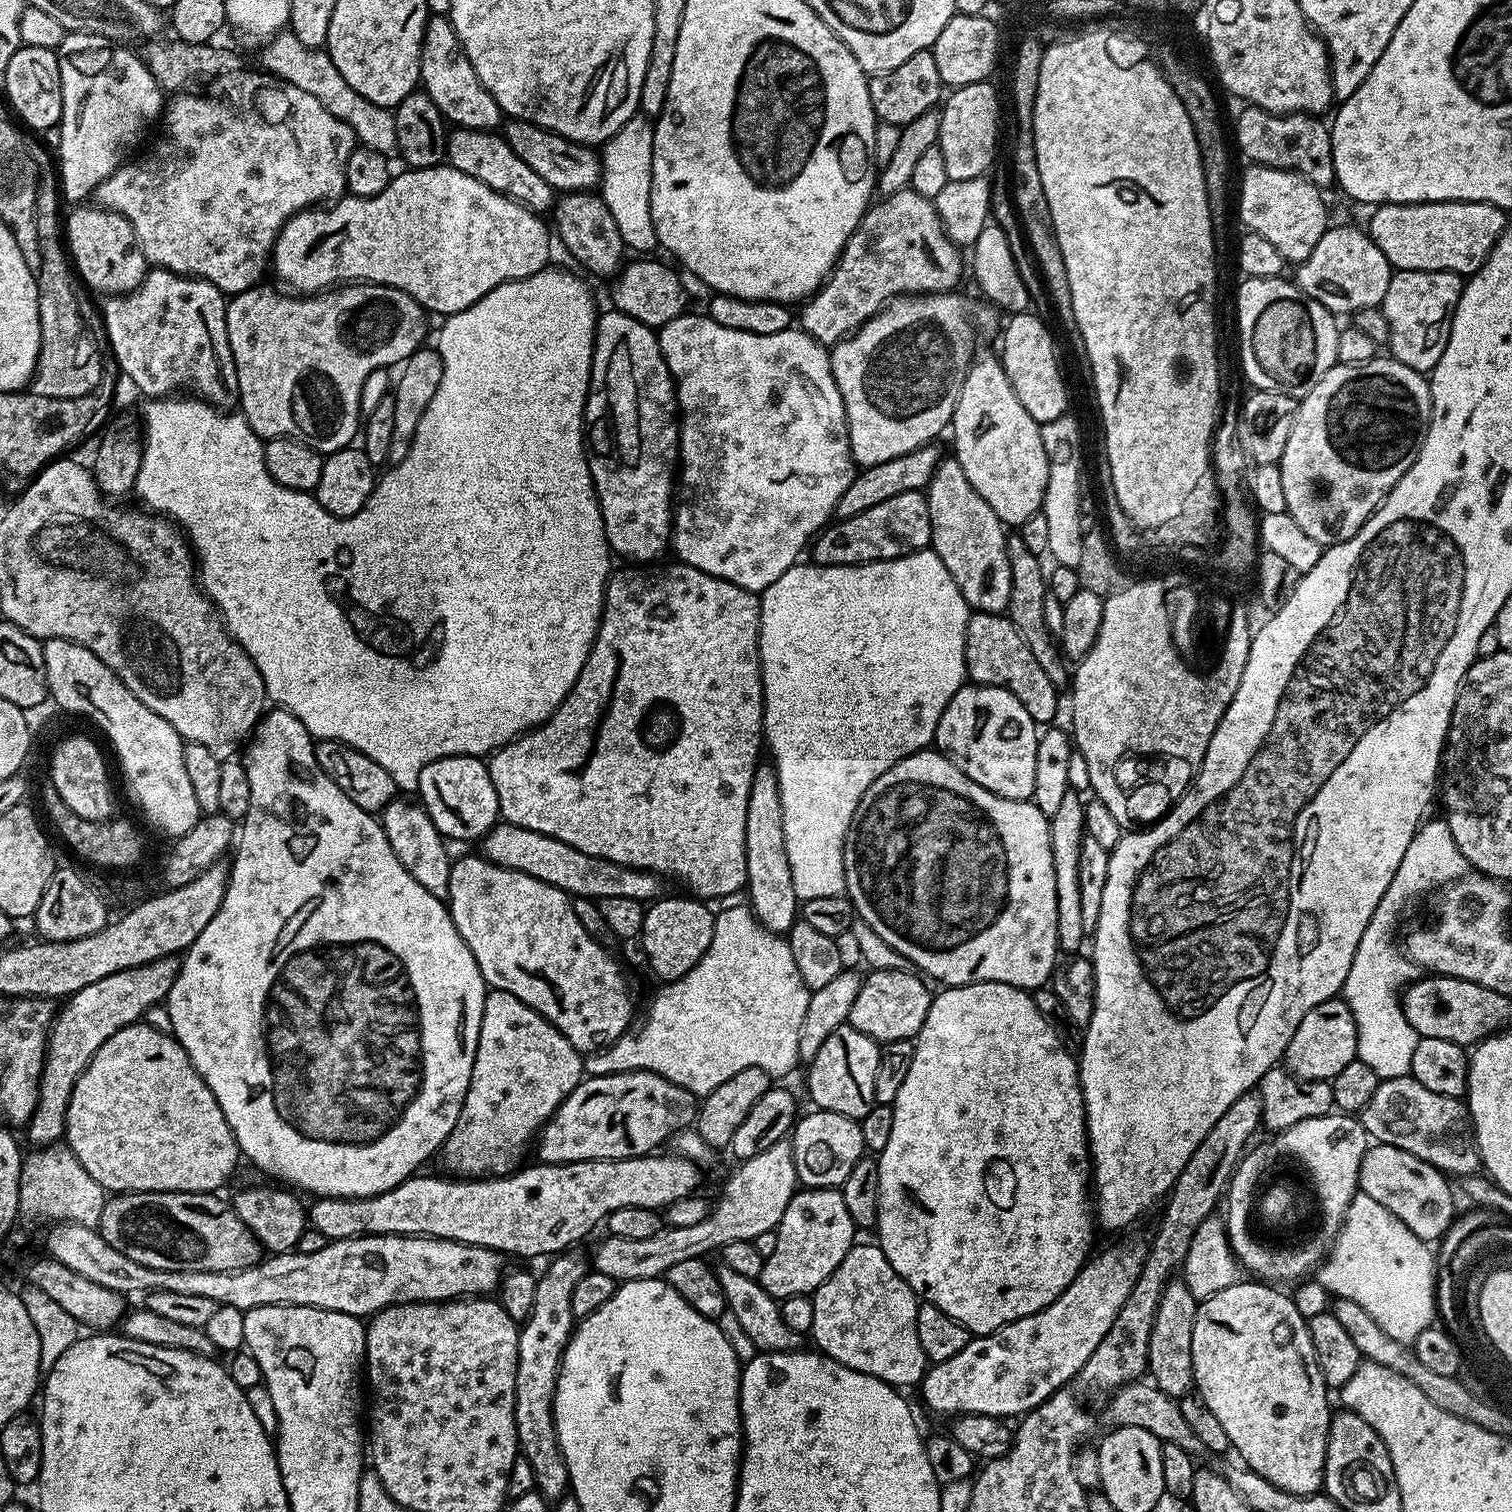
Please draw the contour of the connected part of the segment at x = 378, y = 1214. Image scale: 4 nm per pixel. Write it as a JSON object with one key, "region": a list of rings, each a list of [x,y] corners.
{"region":[[[649,1154],[625,1160],[587,1160],[569,1164],[536,1162],[533,1168],[521,1167],[509,1175],[491,1178],[449,1178],[447,1175],[444,1177],[413,1174],[398,1186],[394,1186],[394,1190],[386,1190],[377,1196],[346,1198],[324,1194],[311,1201],[313,1204],[307,1209],[306,1220],[330,1242],[374,1234],[429,1236],[470,1246],[486,1246],[509,1257],[551,1258],[576,1246],[583,1236],[591,1234],[592,1227],[599,1220],[600,1223],[607,1221],[609,1214],[614,1210],[622,1210],[622,1206],[662,1210],[670,1202],[693,1195],[699,1189],[696,1187],[700,1184],[701,1165],[684,1156],[660,1155]]]}

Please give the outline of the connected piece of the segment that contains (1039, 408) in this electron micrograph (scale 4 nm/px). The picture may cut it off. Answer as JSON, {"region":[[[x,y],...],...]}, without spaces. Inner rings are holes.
{"region":[[[1035,311],[1014,312],[1007,317],[1008,325],[1004,328],[1004,341],[1000,344],[998,359],[1004,366],[1004,373],[1014,390],[1018,394],[1018,402],[1041,425],[1046,422],[1054,422],[1054,418],[1065,415],[1068,408],[1068,388],[1064,385],[1064,376],[1060,373],[1060,360],[1056,357],[1056,344],[1052,341],[1052,332],[1034,314]]]}

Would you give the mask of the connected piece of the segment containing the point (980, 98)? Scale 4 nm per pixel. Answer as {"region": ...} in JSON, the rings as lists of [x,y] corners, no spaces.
{"region":[[[988,80],[962,86],[951,95],[939,109],[938,143],[942,150],[942,162],[946,164],[946,174],[950,180],[978,178],[989,171],[987,168],[996,156],[996,139],[1000,136],[1000,96]]]}

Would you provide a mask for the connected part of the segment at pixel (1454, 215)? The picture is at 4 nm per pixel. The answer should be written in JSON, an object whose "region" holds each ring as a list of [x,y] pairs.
{"region":[[[1462,200],[1450,202],[1430,202],[1429,204],[1382,204],[1366,223],[1366,231],[1372,241],[1386,254],[1393,269],[1402,272],[1456,272],[1462,278],[1473,276],[1486,262],[1490,250],[1504,233],[1504,228],[1510,222],[1505,209],[1487,204],[1474,202],[1465,204]]]}

